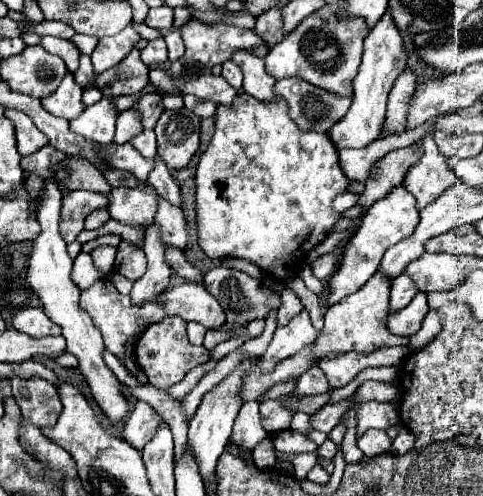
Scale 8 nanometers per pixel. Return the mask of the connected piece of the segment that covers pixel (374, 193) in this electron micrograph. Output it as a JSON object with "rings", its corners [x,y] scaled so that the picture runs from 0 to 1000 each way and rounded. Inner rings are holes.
{"rings":[[[861,292],[807,304],[791,325],[778,329],[778,357],[762,357],[758,381],[745,393],[741,413],[762,421],[774,405],[791,401],[816,377],[832,373],[841,345],[849,341],[849,333],[857,333],[865,325],[865,313],[870,313],[870,304]]]}

